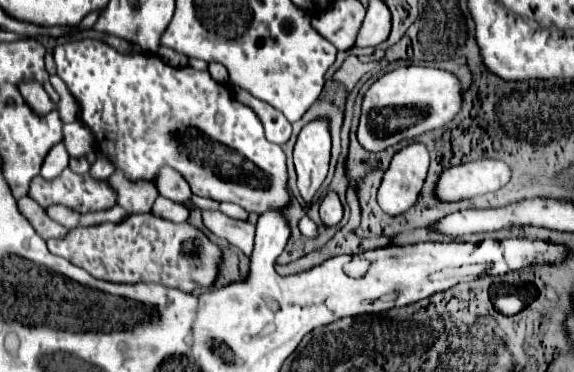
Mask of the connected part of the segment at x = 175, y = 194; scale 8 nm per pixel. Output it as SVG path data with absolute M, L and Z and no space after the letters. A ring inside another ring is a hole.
M167 166L161 168L157 178L155 178L155 186L157 186L161 196L165 196L165 198L169 198L173 202L183 204L185 200L191 198L191 190L189 190L185 178L173 168L167 168Z

